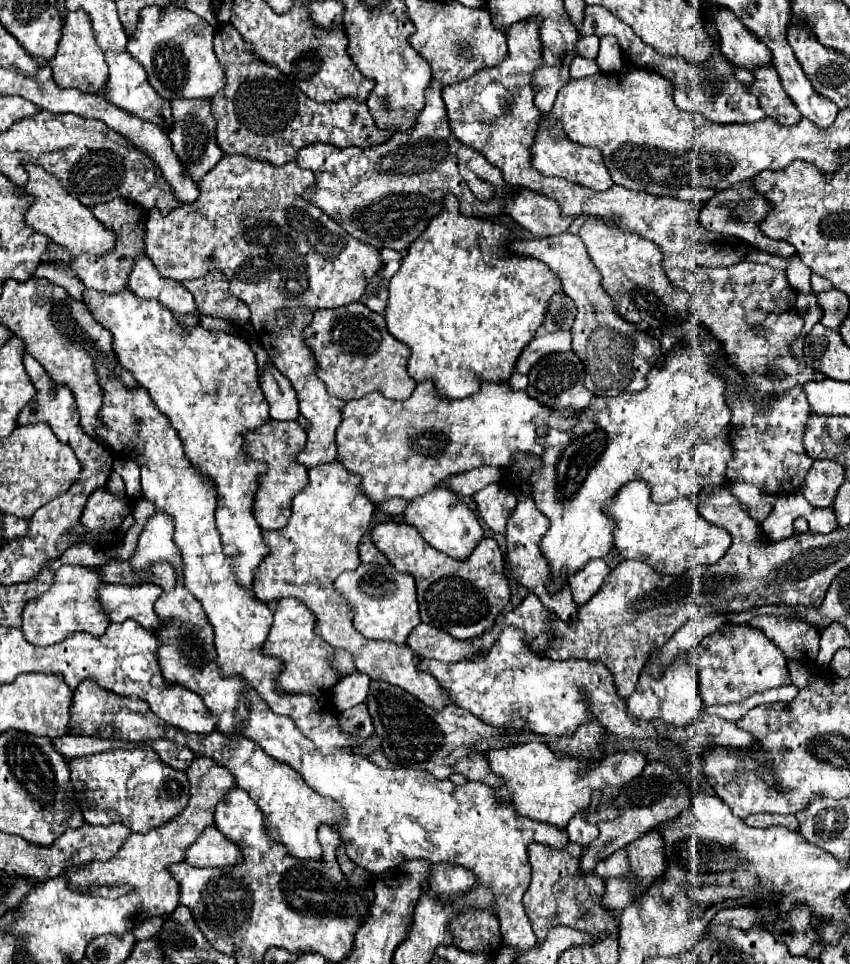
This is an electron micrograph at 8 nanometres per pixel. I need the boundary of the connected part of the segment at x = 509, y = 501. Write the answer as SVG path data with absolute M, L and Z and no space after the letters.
M490 484L482 488L480 492L476 492L474 500L476 500L480 516L492 528L492 532L504 534L506 522L516 506L516 496L500 484Z

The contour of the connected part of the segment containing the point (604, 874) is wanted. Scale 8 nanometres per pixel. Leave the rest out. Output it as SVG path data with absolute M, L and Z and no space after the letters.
M622 848L620 854L612 854L612 856L604 858L600 864L596 864L594 872L604 880L608 880L608 876L624 876L624 872L628 872L628 852L626 852L626 848Z

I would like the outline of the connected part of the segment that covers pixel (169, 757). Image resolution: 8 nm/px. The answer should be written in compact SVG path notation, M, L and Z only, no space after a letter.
M148 740L146 742L164 764L176 768L176 770L186 770L190 766L190 762L194 760L192 750L184 748L184 746L176 746L170 740Z

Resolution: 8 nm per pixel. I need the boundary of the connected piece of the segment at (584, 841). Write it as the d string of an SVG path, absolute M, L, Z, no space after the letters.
M574 816L574 818L568 822L566 830L568 830L570 842L580 844L582 848L588 848L588 844L598 836L598 826L586 822L586 816Z

